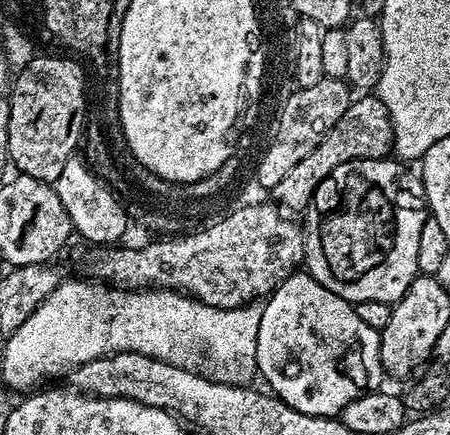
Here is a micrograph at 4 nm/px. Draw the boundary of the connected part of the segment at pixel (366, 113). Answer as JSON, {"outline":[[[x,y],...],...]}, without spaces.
{"outline":[[[377,96],[359,97],[362,97],[359,101],[358,98],[351,100],[348,111],[344,111],[340,123],[336,123],[336,127],[332,127],[328,135],[324,135],[320,147],[316,147],[312,155],[308,155],[308,159],[300,159],[300,163],[296,163],[296,167],[292,167],[292,171],[288,171],[288,175],[284,175],[284,179],[280,179],[280,183],[272,190],[273,200],[283,210],[309,210],[314,200],[316,187],[320,187],[320,183],[324,183],[324,179],[328,179],[328,175],[332,175],[332,171],[340,167],[340,163],[359,161],[369,157],[386,159],[391,156],[394,148],[394,128],[388,111]]]}

